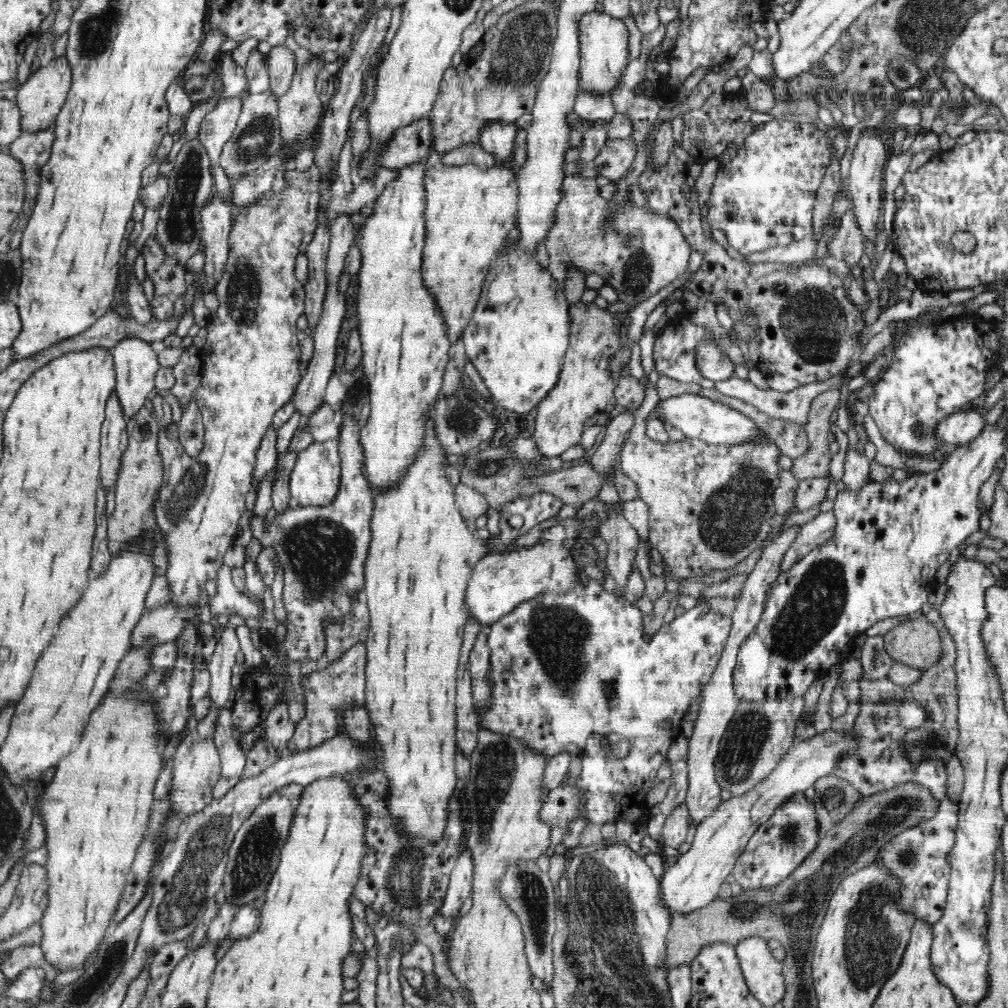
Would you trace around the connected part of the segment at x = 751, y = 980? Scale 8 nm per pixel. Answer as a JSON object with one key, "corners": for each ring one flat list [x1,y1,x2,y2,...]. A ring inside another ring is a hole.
{"corners":[[751,935,735,944,741,971,752,995,772,1007,785,996,782,962,774,959,765,936]]}

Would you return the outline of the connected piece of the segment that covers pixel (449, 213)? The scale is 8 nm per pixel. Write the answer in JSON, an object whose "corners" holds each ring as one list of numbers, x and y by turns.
{"corners":[[470,163,463,166,438,164,427,170,424,187,426,187,424,208,426,238,421,264,422,280,425,289,433,296,437,308,441,311,448,338,452,343,463,335,463,330,469,323,469,318,472,318,472,313,479,301,491,262,503,248,508,232,514,228,514,217,518,210,517,179,512,170,498,164,490,169,478,168]]}

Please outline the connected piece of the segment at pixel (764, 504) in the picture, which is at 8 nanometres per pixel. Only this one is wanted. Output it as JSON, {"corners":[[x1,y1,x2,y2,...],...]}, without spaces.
{"corners":[[646,380,642,406,635,410,635,424,618,454,620,470,636,483,639,498,649,509,649,541,669,566,669,572,682,578,706,576,714,570,728,572,756,552,770,532,770,522,777,516,773,504,774,488,780,486,778,458,782,452,775,442,746,442,734,446,714,445,699,439,660,444,646,435,646,419,659,402,657,388]]}

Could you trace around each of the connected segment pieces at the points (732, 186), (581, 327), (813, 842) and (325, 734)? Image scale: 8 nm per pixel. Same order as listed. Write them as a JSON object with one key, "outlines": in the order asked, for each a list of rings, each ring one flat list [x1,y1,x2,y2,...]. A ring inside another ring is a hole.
{"outlines":[[[773,119,758,123,745,138,737,155,727,164,719,166,710,194,707,218,711,228,724,232,729,246,740,254,762,252,772,246,784,246,794,240,802,240,812,231,812,210,815,192,830,164,830,147,826,135,812,123,801,123]],[[582,301,569,304,568,314,570,315,569,345,563,356,563,364,559,375,559,380,554,388,548,392,548,396,538,404,538,412,534,420,533,440,546,458,560,457,560,454,568,451,572,446,577,446,586,430,588,418,597,413,609,414,617,403,614,397,614,390,618,379,611,378,609,363,614,353,620,349,620,337,622,330,617,326,616,316,612,316,608,310,597,307,593,302,583,303]],[[803,792,783,802,748,840,731,874,742,891,774,888,784,882,818,846,819,824,812,800]],[[358,642,353,648,350,648,342,658,334,663,320,664,318,670,312,672,308,676,300,675,301,687,304,691,305,716,296,723,293,737,287,742,288,754,295,755,310,748,320,746,322,742,326,742,328,738,332,738,338,734,338,722,336,714,338,710,354,705,365,704,365,668,367,661,367,649,365,642]]]}

